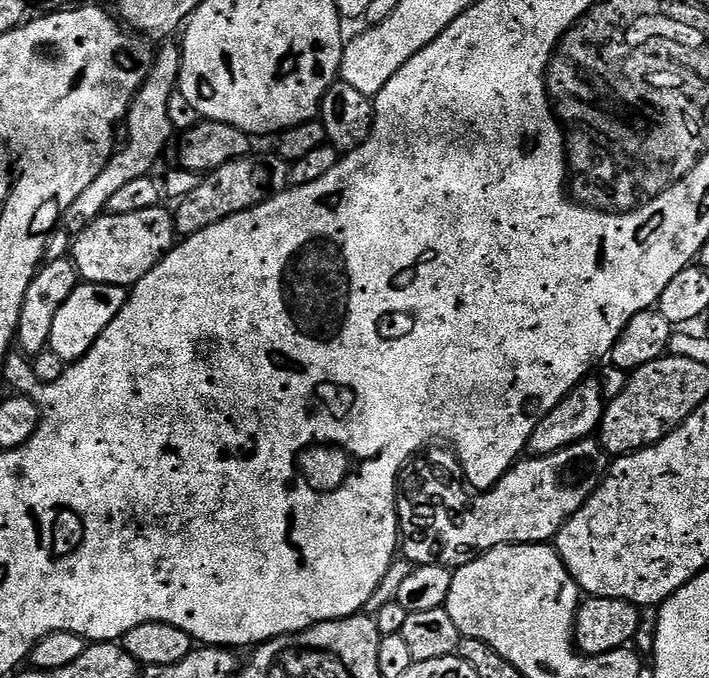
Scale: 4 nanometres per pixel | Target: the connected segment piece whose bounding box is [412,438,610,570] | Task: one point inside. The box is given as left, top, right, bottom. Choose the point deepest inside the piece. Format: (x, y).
(529, 505)

